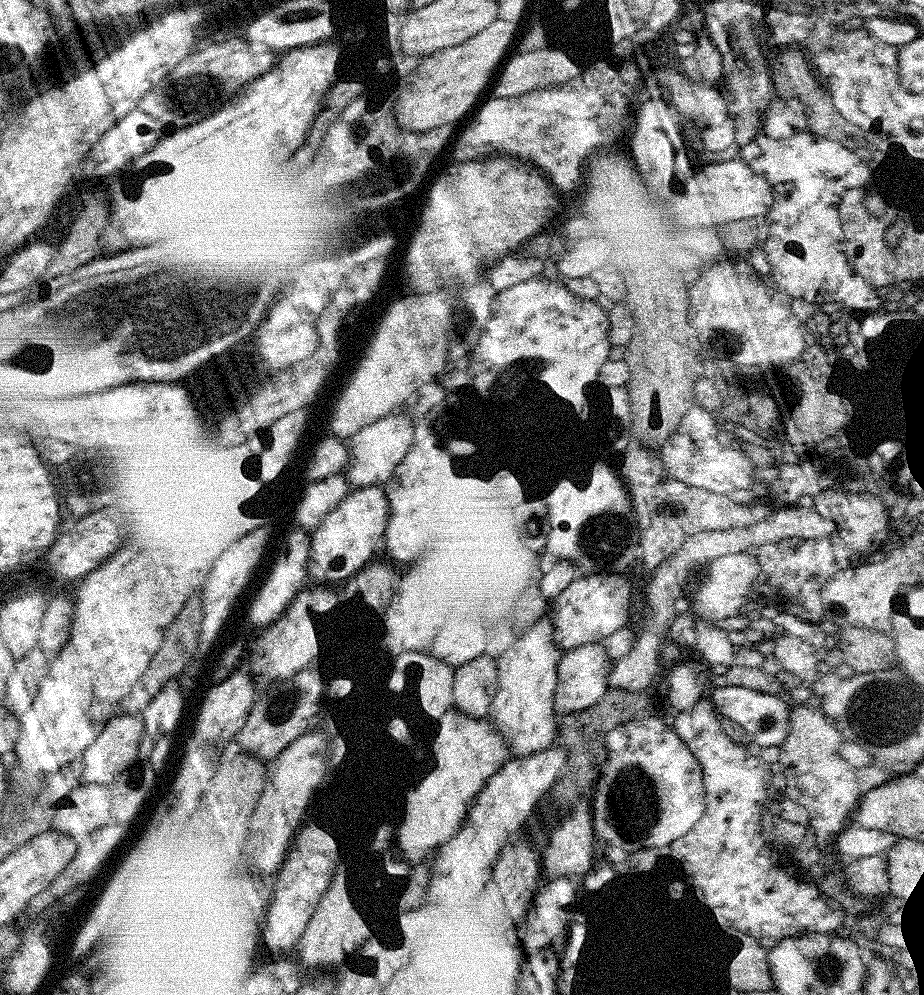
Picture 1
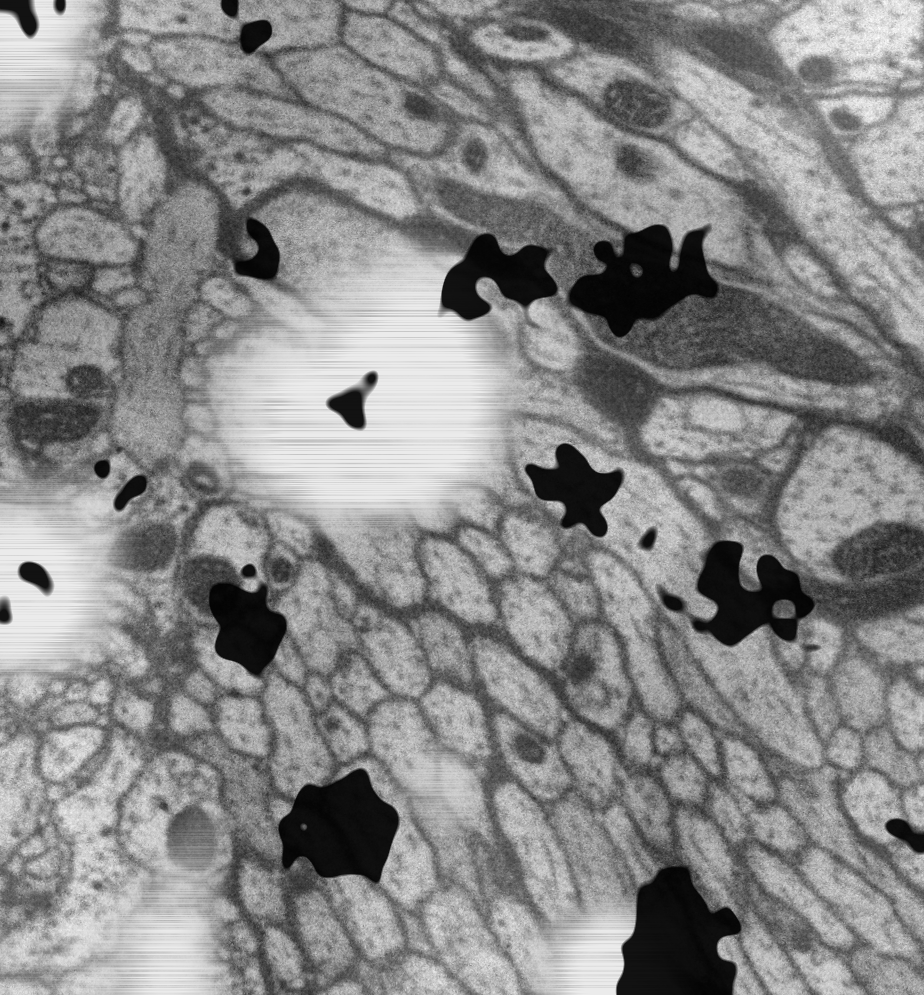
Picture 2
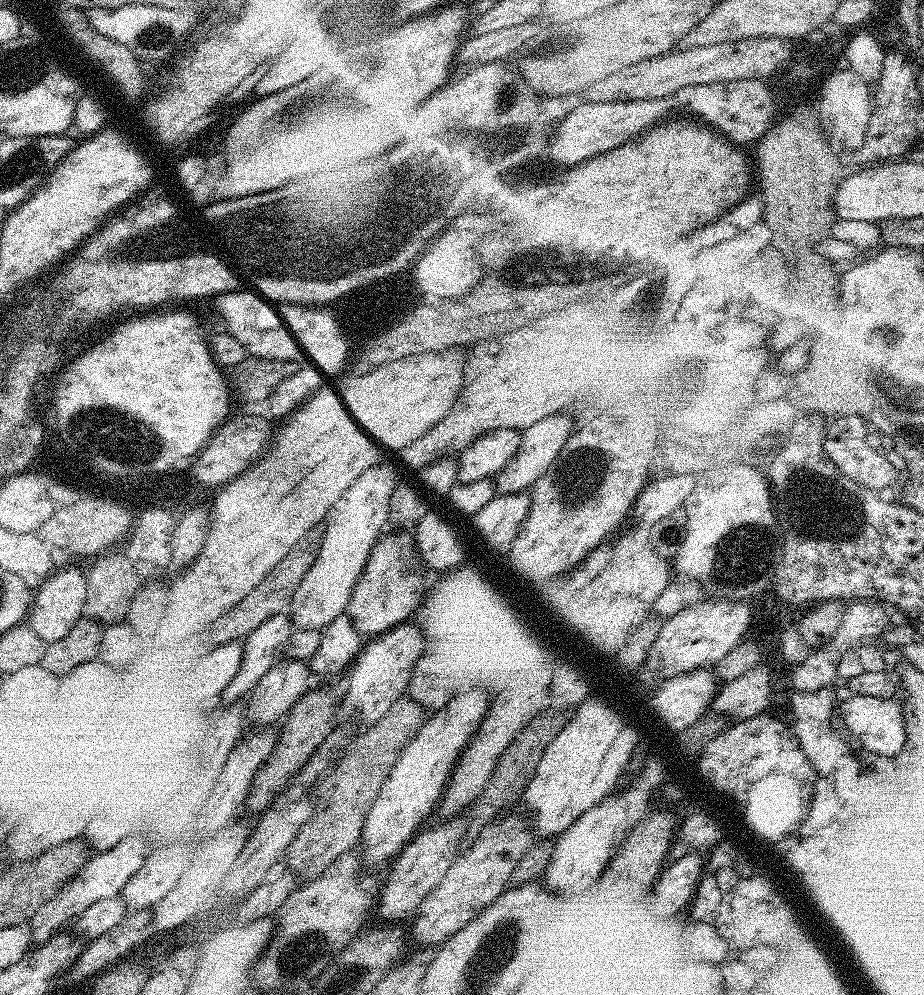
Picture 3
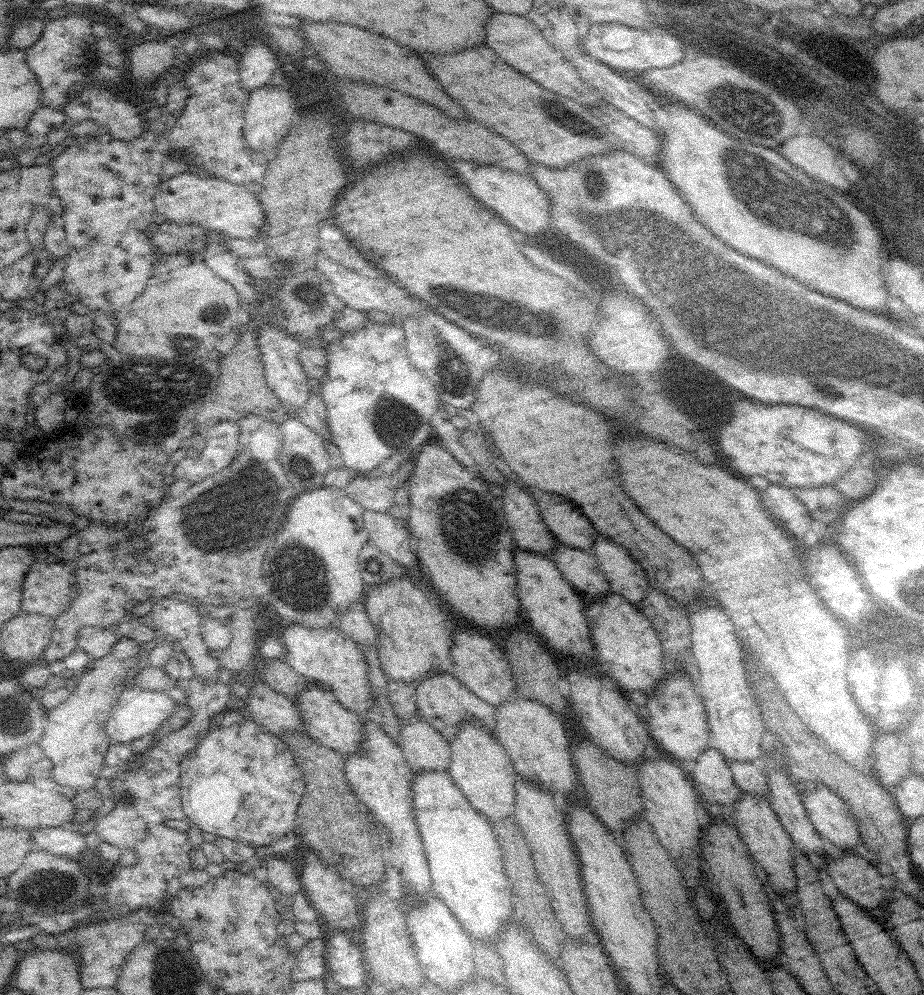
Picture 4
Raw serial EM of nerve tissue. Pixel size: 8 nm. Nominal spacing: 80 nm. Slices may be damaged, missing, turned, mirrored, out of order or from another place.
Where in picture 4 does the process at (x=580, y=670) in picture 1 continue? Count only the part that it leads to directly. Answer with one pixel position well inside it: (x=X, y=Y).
(x=325, y=720)

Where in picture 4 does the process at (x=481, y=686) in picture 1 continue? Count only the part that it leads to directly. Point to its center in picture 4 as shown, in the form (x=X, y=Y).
(x=424, y=748)

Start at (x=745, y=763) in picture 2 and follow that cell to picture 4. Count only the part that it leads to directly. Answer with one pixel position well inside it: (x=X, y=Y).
(x=831, y=819)

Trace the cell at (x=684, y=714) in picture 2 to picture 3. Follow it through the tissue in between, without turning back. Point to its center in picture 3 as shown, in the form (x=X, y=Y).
(x=263, y=648)

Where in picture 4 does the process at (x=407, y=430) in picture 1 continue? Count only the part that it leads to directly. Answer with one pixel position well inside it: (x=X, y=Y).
(x=529, y=534)

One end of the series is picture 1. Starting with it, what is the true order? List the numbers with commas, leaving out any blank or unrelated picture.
1, 2, 3, 4

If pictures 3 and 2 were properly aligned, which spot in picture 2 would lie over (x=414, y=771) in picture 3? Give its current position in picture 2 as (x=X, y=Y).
(x=553, y=870)

